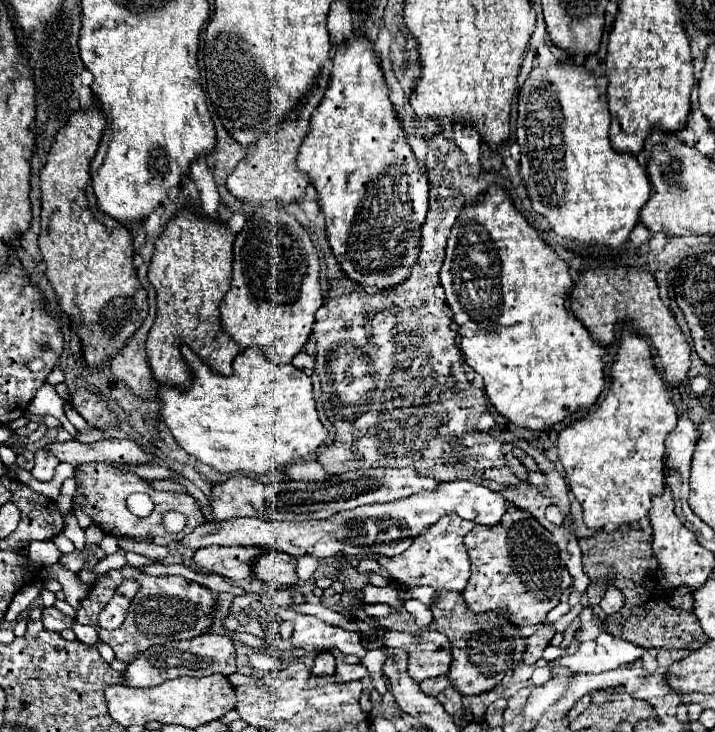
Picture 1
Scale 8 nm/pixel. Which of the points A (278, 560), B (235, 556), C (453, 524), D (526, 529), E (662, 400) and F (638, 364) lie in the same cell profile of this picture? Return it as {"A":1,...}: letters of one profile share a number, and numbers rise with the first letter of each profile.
{"A":1,"B":2,"C":3,"D":4,"E":5,"F":5}

